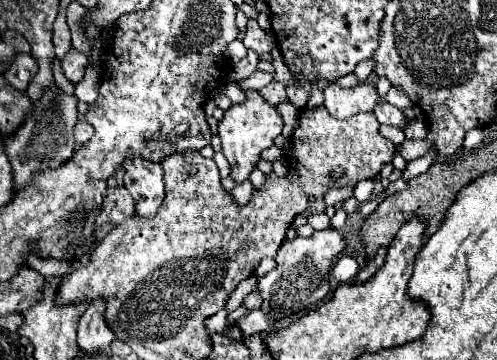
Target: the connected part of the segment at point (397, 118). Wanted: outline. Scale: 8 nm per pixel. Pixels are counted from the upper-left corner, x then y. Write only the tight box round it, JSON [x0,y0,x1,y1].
[374,101,408,129]

